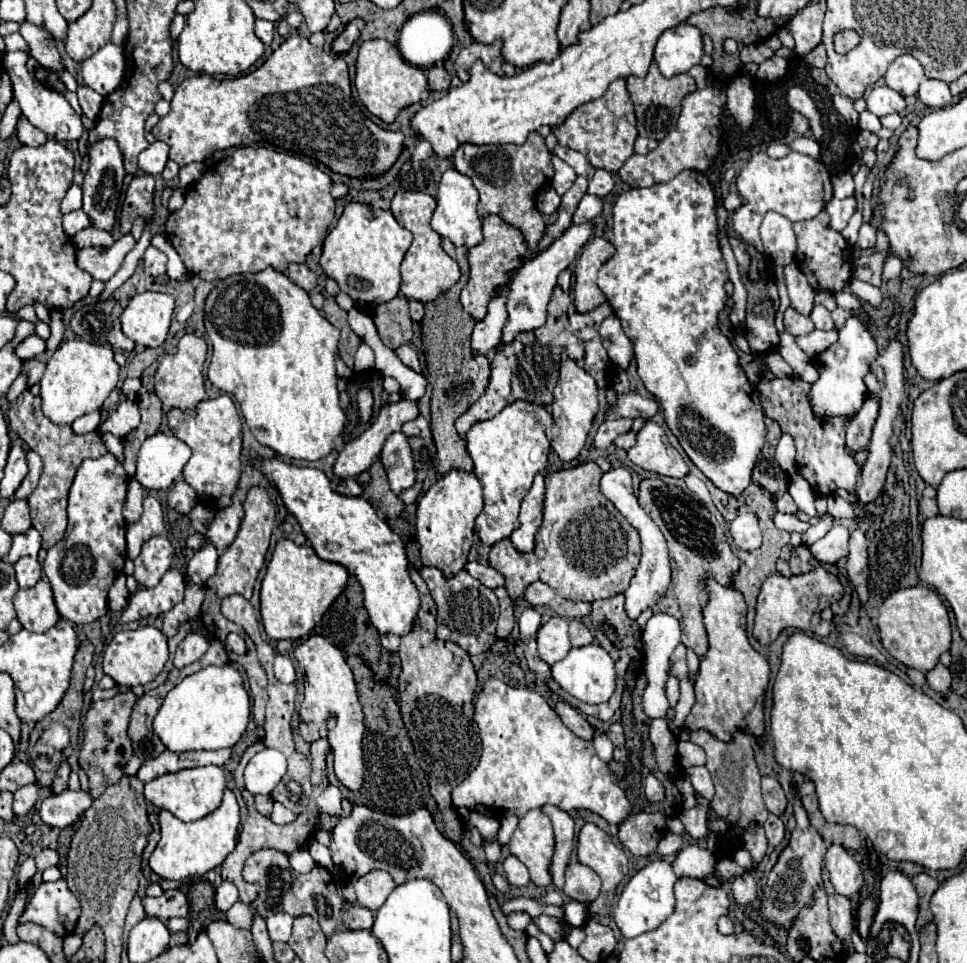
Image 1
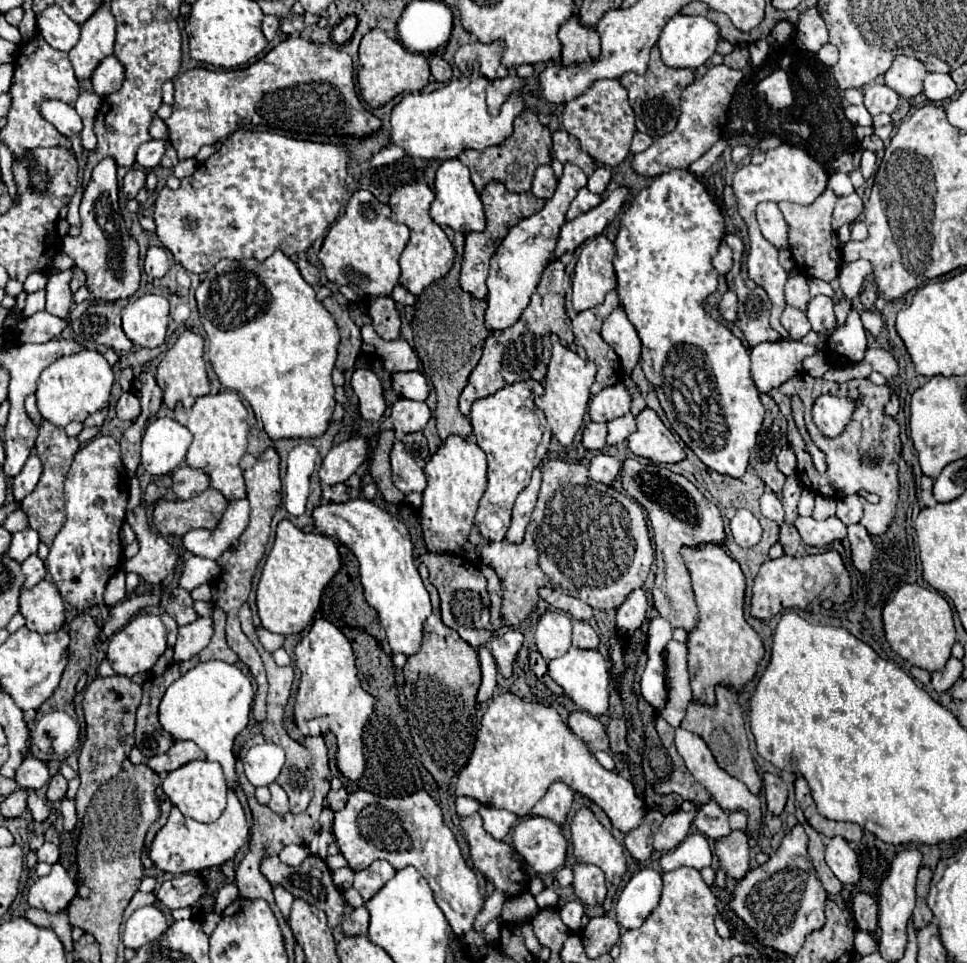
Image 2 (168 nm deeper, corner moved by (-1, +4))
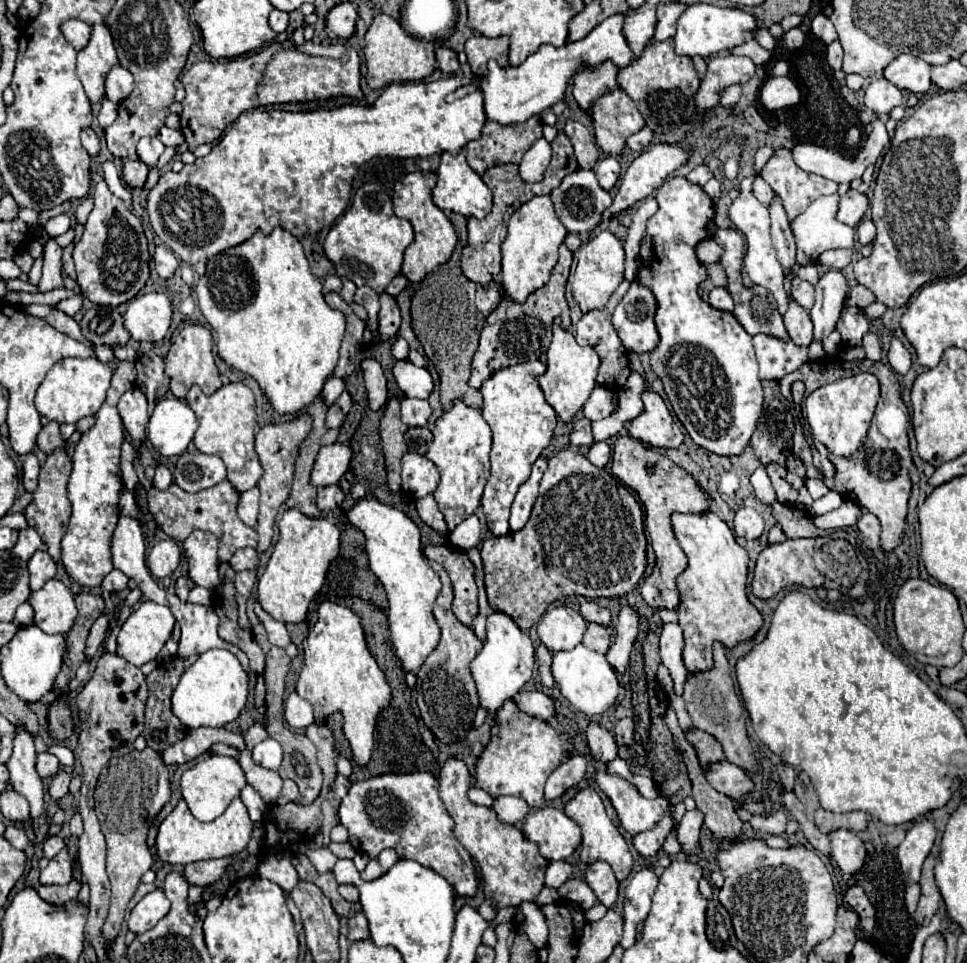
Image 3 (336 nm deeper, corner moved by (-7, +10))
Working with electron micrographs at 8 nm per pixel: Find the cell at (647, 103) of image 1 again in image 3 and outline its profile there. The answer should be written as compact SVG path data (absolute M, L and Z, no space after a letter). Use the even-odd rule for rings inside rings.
M673 40L651 42L643 56L631 62L627 68L621 68L617 82L637 104L645 124L655 134L667 134L681 128L695 114L695 92L699 88L699 76L695 72L693 60L687 56L677 56L673 52Z

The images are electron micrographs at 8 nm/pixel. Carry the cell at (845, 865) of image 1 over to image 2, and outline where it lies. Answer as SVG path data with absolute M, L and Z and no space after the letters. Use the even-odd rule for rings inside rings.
M835 836L827 842L825 860L843 884L855 884L859 880L859 860L845 838Z

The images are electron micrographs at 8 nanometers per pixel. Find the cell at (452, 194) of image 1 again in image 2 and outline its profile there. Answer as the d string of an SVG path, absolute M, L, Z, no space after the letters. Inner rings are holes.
M445 160L439 166L439 170L435 174L435 200L431 202L429 214L439 226L449 226L449 228L463 232L463 234L485 230L483 202L471 184L469 170L459 160Z

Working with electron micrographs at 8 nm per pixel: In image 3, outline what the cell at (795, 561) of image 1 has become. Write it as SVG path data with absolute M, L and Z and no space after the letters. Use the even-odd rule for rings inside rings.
M775 502L771 506L771 510L773 510L773 516L775 516L779 528L785 532L787 538L819 538L819 536L825 536L823 530L815 528L809 514L805 510L799 510L797 506L785 506L785 504Z

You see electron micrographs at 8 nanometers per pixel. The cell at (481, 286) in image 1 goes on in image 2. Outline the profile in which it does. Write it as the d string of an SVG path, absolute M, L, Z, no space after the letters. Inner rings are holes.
M489 182L483 190L481 190L481 200L485 206L485 214L487 214L487 226L483 232L469 232L465 236L465 254L463 254L463 262L461 262L461 288L469 294L473 294L475 298L485 298L487 296L487 286L485 286L485 278L489 272L489 260L493 256L493 252L497 250L497 246L501 244L501 240L505 238L509 226L515 226L519 222L519 218L527 218L535 212L539 212L545 206L545 200L533 196L531 192L509 192L505 188L505 184L501 182Z

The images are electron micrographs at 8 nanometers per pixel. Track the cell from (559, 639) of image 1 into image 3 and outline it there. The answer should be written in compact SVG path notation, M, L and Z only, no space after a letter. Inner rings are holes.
M555 606L545 612L545 616L537 624L537 634L541 642L551 650L573 650L585 630L585 618L581 612L569 608L569 606Z

